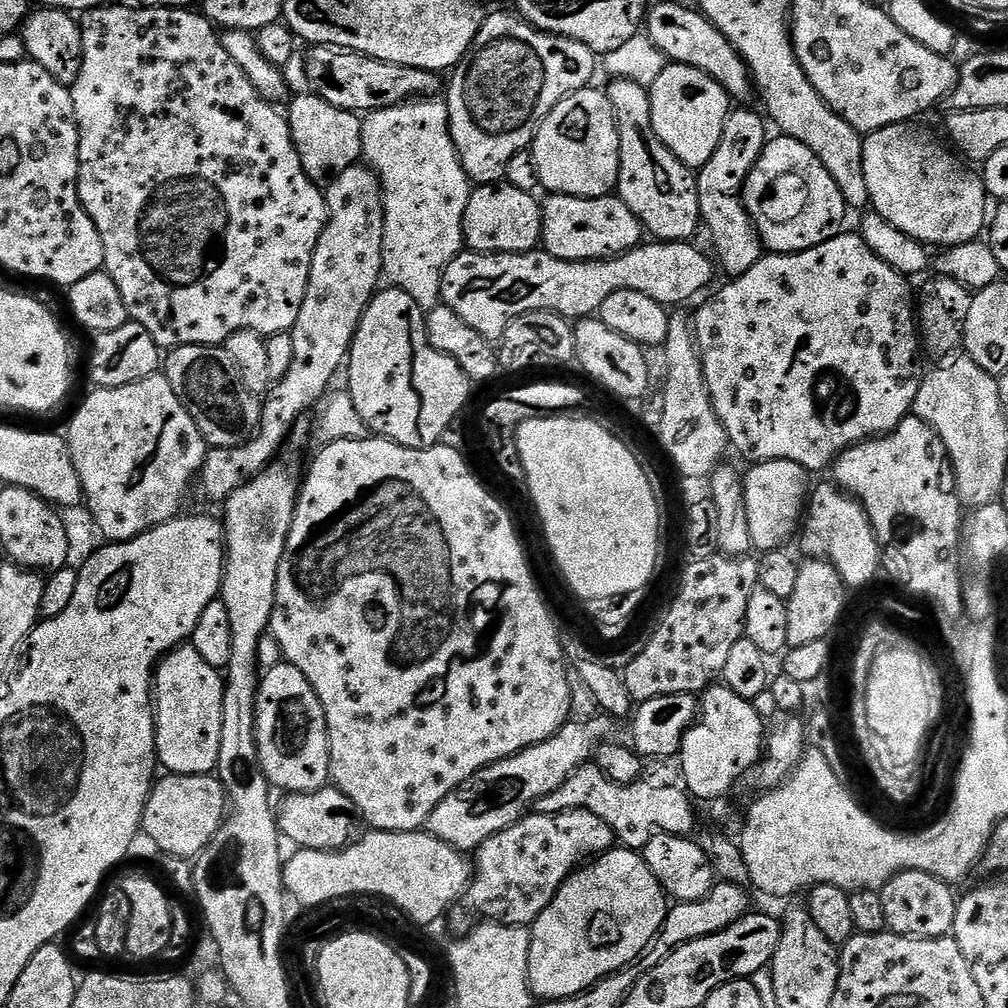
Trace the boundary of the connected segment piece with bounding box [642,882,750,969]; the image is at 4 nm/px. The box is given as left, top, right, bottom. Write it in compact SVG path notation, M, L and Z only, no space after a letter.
M717 883L705 900L698 902L676 902L669 907L666 918L660 927L660 933L652 941L647 952L642 957L645 969L658 966L658 962L665 960L674 950L678 950L684 944L694 942L698 938L706 938L729 928L731 924L737 924L741 918L749 915L748 896L743 887L738 884Z

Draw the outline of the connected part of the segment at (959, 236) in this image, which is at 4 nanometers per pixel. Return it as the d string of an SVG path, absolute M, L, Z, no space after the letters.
M916 122L895 124L863 137L862 162L866 170L866 190L871 211L886 218L886 222L902 230L902 234L919 240L925 246L937 244L940 250L981 239L990 216L990 197L984 188L984 179L979 171L971 172L968 169L971 167L955 151L947 152L926 129L918 125Z

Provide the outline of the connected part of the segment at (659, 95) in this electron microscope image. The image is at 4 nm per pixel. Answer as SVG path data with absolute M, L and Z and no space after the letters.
M665 63L662 74L648 88L654 134L687 168L699 170L714 158L730 115L730 97L714 78L694 66Z

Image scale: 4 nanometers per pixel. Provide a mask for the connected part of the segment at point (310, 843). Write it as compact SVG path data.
M325 786L313 792L289 792L283 799L275 809L276 827L285 841L296 843L297 849L337 852L357 839L358 813L354 802L335 786Z

